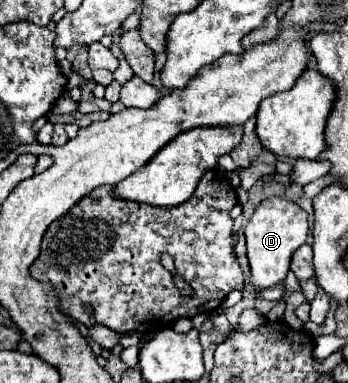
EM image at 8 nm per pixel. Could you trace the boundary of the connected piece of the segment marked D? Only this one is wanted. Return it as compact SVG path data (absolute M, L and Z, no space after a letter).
M282 197L264 199L250 217L248 225L244 227L244 235L246 235L248 261L250 261L250 285L256 291L270 289L286 279L290 271L292 253L306 243L308 213L290 199Z

